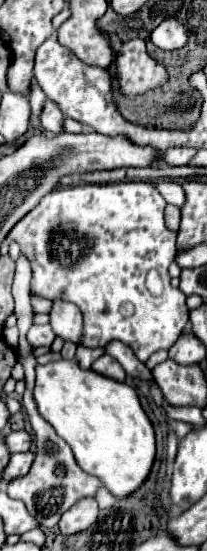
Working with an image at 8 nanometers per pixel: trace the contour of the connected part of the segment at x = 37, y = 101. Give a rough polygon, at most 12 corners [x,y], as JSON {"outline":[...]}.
{"outline":[[36,80],[30,87],[31,126],[41,126],[40,115],[47,97]]}

